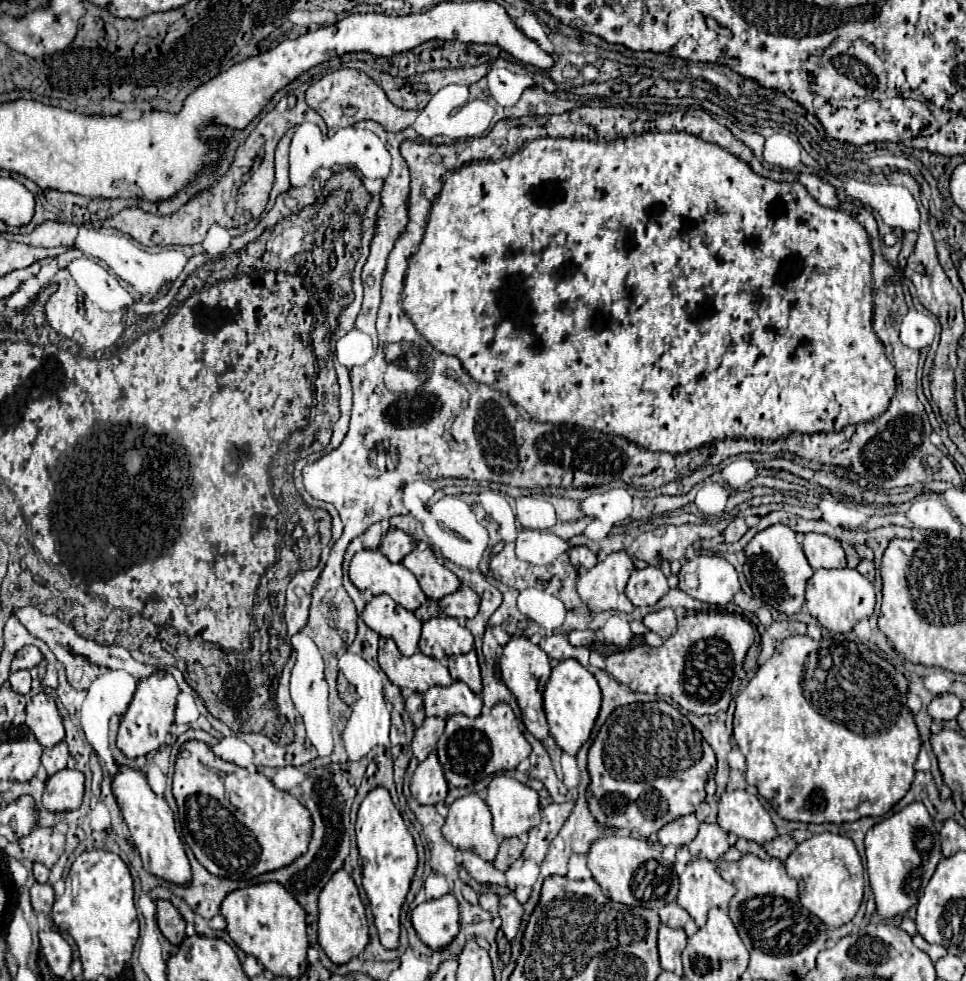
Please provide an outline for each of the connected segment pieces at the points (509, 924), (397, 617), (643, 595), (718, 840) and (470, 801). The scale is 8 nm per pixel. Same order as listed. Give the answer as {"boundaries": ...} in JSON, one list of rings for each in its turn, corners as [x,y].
{"boundaries":[[[[504,895],[504,897],[500,899],[502,931],[506,933],[508,941],[512,941],[512,939],[516,937],[516,933],[520,931],[522,915],[524,915],[524,905],[522,905],[514,895]]],[[[372,597],[372,601],[366,603],[366,609],[362,611],[362,619],[380,637],[394,639],[402,655],[410,657],[418,651],[422,623],[414,617],[412,611],[398,605],[392,597]]],[[[652,565],[644,569],[634,569],[626,585],[626,597],[636,607],[654,605],[666,593],[668,593],[666,577],[658,567],[652,567]]],[[[700,823],[696,839],[688,843],[692,857],[710,861],[718,861],[718,857],[722,857],[728,847],[728,835],[718,827],[718,823]]],[[[468,793],[450,805],[442,833],[452,847],[474,851],[484,861],[494,861],[500,845],[492,831],[490,809],[478,793]]]]}

